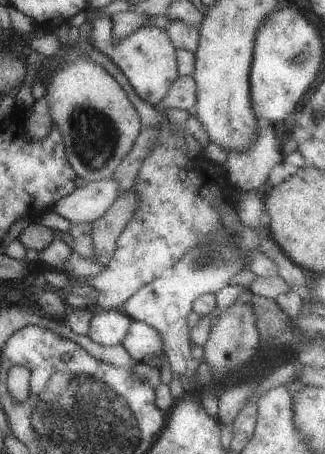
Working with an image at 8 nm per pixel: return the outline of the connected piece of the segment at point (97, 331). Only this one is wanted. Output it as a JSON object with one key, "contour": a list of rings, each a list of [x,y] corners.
{"contour":[[[96,309],[87,335],[90,340],[102,344],[102,346],[120,344],[122,338],[130,330],[130,322],[132,322],[132,319],[120,310],[102,311]]]}

